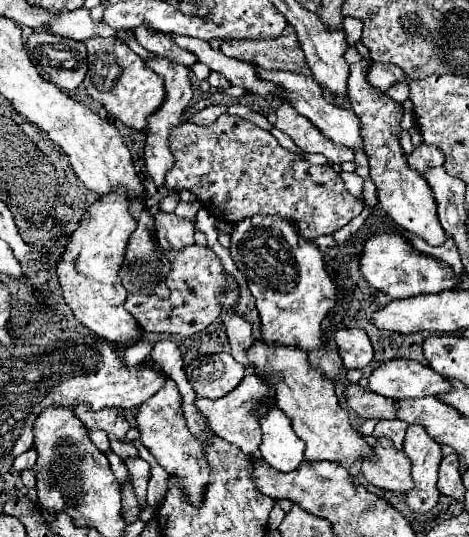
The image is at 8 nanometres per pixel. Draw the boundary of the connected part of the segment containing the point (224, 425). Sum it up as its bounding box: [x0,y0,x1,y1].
[195,375,271,455]

